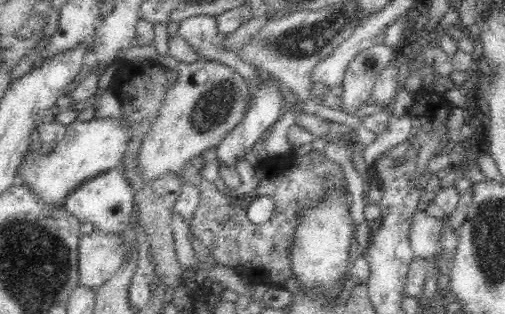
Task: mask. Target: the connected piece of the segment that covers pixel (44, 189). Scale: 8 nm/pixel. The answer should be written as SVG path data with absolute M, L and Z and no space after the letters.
M122 117L122 121L92 119L84 123L75 120L68 125L65 137L52 151L40 154L39 149L24 153L23 163L18 165L16 171L16 182L28 187L45 205L50 205L53 209L64 207L66 197L74 189L82 187L81 183L118 166L129 142L126 121L125 117Z

